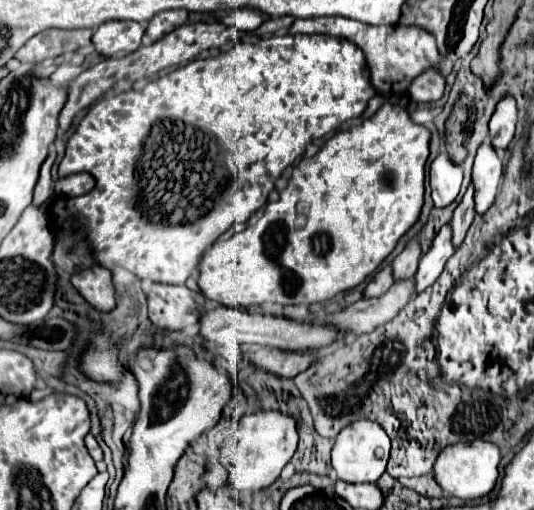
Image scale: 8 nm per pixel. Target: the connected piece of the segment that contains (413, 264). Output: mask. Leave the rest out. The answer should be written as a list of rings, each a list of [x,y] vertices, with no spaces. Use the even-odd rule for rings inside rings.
[[[412,239],[406,249],[392,261],[392,275],[394,275],[394,281],[400,281],[400,279],[410,279],[416,269],[418,269],[418,261],[420,261],[422,253],[420,253],[420,245],[416,239]]]

